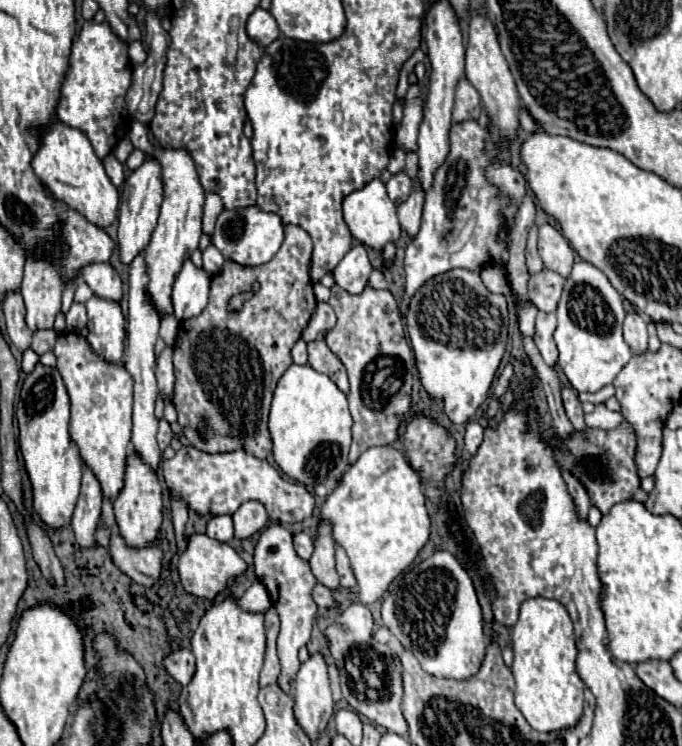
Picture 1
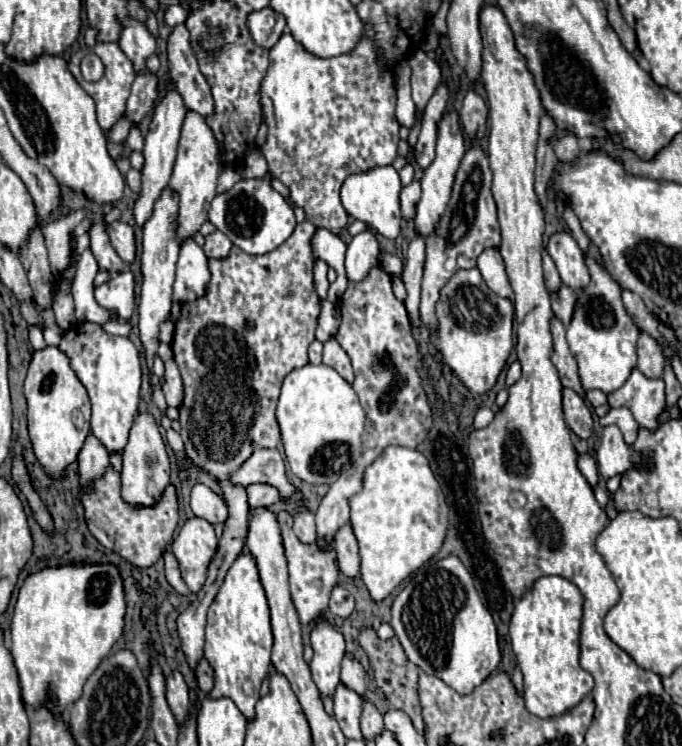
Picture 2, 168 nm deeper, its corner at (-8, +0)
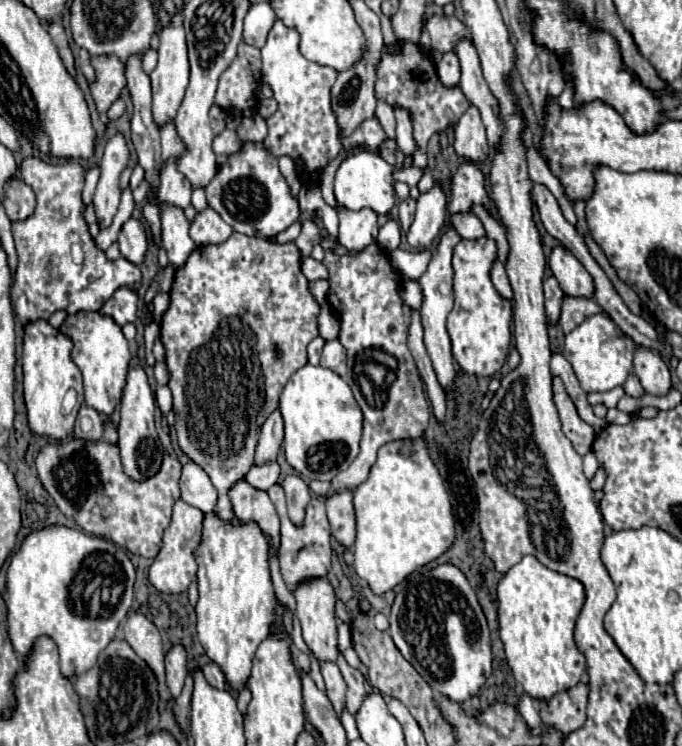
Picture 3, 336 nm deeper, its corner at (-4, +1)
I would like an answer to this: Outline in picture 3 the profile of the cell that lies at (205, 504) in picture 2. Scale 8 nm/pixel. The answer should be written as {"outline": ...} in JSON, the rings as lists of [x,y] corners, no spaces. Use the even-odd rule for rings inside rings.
{"outline":[[[192,461],[182,467],[180,493],[188,505],[194,505],[202,513],[212,513],[216,509],[216,489],[210,483],[208,475]]]}

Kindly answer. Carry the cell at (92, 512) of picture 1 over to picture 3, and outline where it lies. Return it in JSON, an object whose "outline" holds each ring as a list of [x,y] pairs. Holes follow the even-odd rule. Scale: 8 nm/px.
{"outline":[[[82,405],[78,411],[78,417],[76,417],[74,437],[86,439],[86,441],[100,441],[102,433],[104,433],[104,421],[106,419],[96,409]]]}

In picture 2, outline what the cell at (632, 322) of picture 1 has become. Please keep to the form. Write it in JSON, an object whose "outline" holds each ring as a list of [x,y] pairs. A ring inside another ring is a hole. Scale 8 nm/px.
{"outline":[[[640,332],[640,338],[638,338],[638,370],[646,378],[662,378],[662,372],[664,372],[662,348],[646,332]]]}

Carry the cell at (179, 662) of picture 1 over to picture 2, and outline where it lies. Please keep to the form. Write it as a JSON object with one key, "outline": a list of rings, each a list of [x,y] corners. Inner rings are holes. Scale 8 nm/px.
{"outline":[[[202,660],[202,662],[198,664],[196,682],[198,682],[198,688],[200,688],[204,694],[208,694],[208,692],[214,688],[214,672],[212,672],[212,666],[210,666],[206,660]]]}

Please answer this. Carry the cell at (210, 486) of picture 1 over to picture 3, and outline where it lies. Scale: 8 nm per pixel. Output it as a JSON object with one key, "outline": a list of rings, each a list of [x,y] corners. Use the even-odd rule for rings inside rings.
{"outline":[[[276,409],[262,425],[262,433],[260,433],[260,441],[258,441],[258,447],[256,447],[254,465],[274,463],[282,441],[284,441],[284,423],[282,423],[282,417],[280,417],[280,411]]]}

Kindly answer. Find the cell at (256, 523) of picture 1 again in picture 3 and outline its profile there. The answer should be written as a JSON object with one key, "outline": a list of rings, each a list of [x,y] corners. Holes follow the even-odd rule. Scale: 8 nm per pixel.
{"outline":[[[272,463],[272,465],[262,465],[262,467],[252,467],[246,475],[246,481],[254,485],[254,489],[268,491],[272,485],[278,483],[278,475],[280,475],[278,463]]]}

